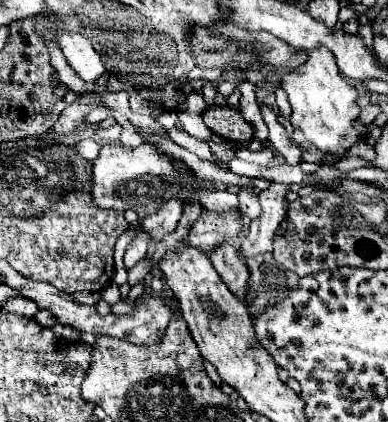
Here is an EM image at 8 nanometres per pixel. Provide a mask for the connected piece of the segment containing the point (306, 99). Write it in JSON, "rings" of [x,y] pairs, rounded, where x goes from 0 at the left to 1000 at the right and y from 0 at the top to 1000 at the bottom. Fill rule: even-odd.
{"rings":[[[838,114],[786,118],[796,133],[781,156],[729,180],[724,209],[740,218],[755,270],[750,270],[750,299],[760,308],[776,308],[786,318],[786,332],[822,351],[827,360],[843,360],[863,374],[884,374],[894,355],[936,332],[946,322],[946,299],[925,289],[930,256],[920,251],[920,213],[899,190],[874,171],[869,152],[858,147],[858,128]]]}

